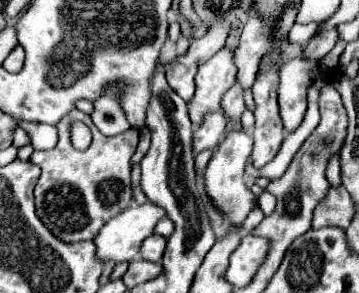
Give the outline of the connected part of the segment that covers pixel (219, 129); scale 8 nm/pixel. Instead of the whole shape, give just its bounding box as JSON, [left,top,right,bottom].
[193,113,225,153]

